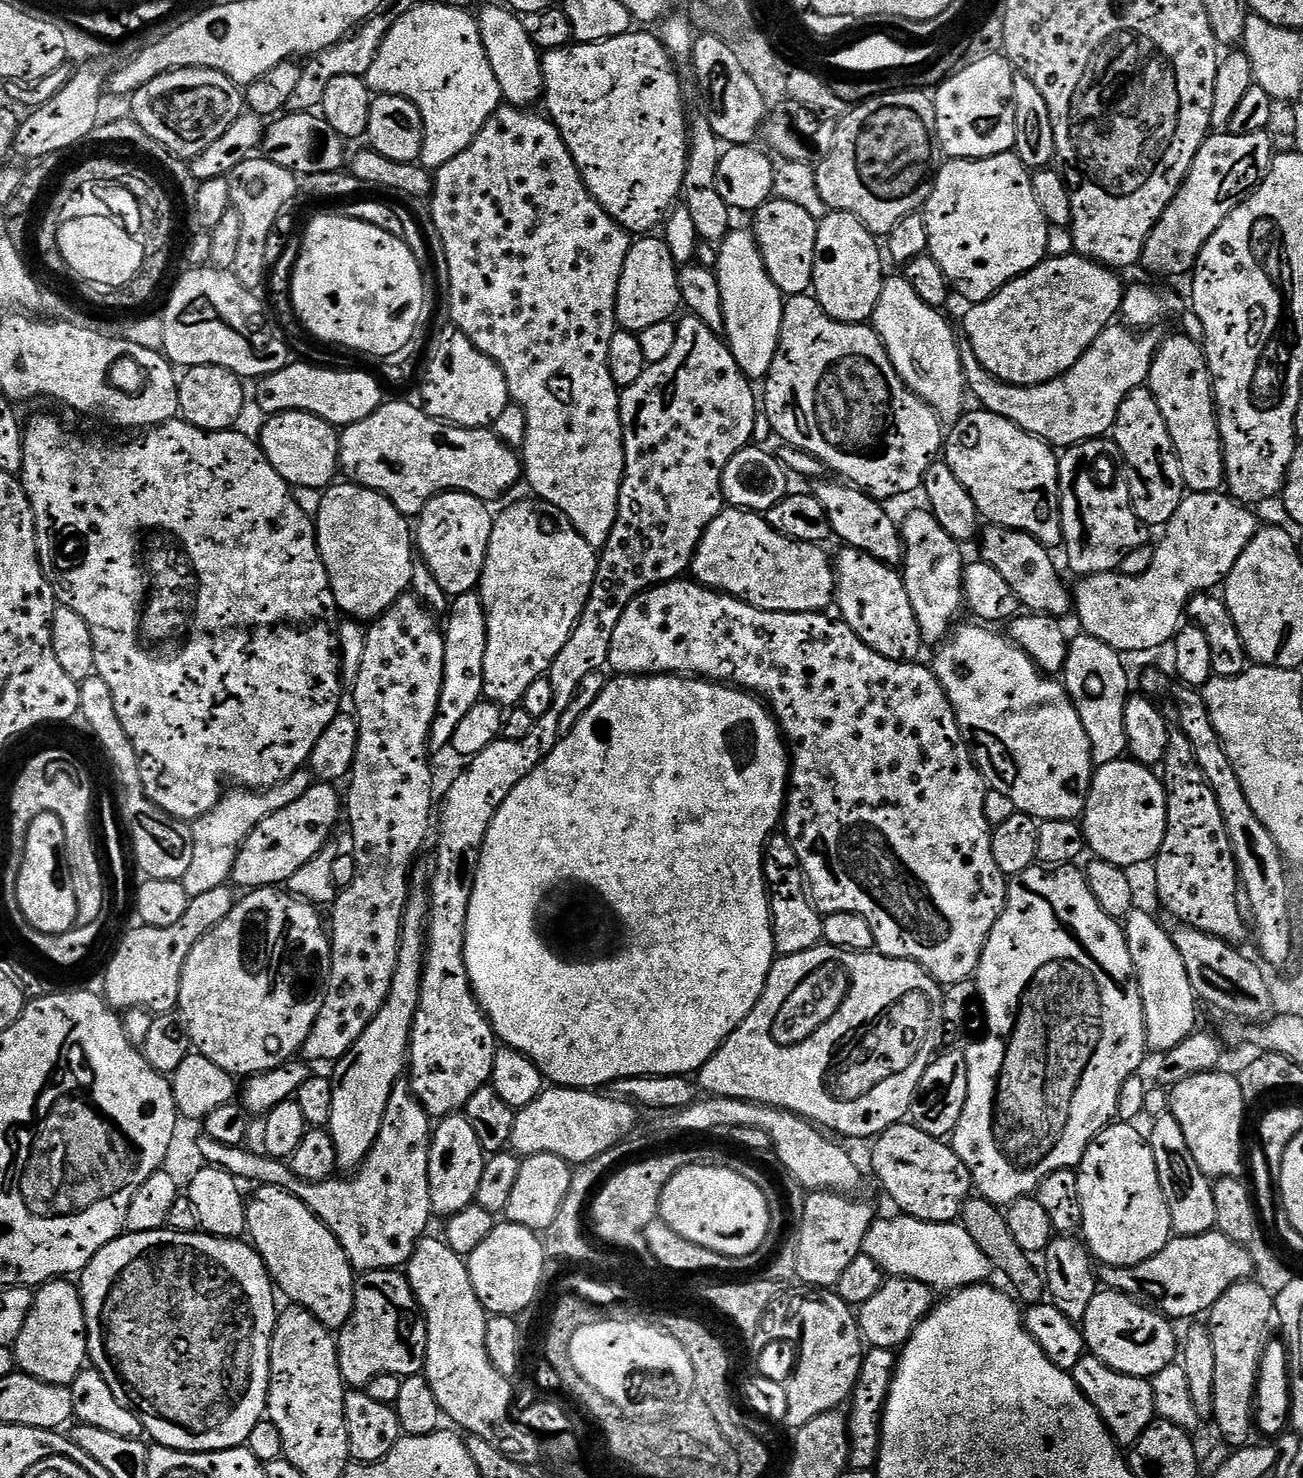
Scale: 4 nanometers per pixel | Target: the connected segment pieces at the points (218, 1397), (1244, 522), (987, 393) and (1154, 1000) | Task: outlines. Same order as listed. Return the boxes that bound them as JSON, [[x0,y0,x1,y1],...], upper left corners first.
[[78,1230,277,1452],[1074,491,1258,654],[960,322,1158,450],[1124,908,1198,1053]]

